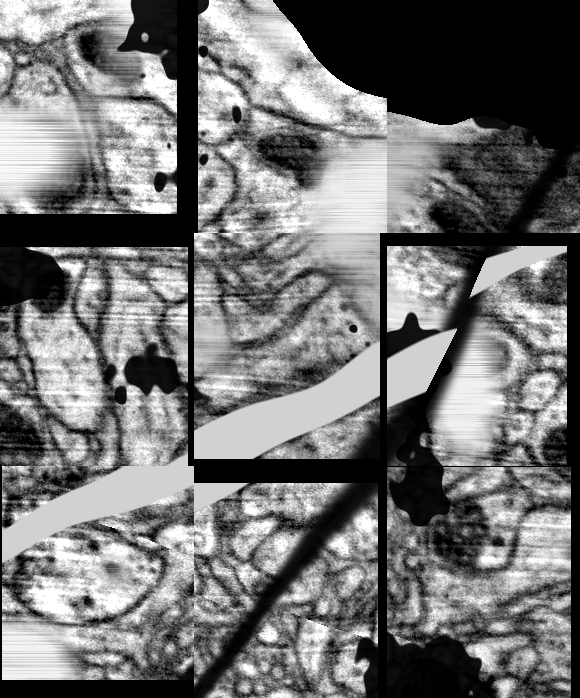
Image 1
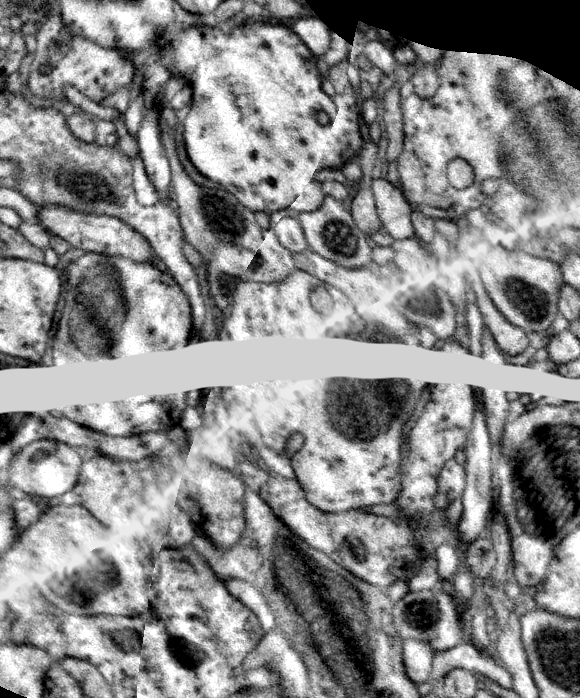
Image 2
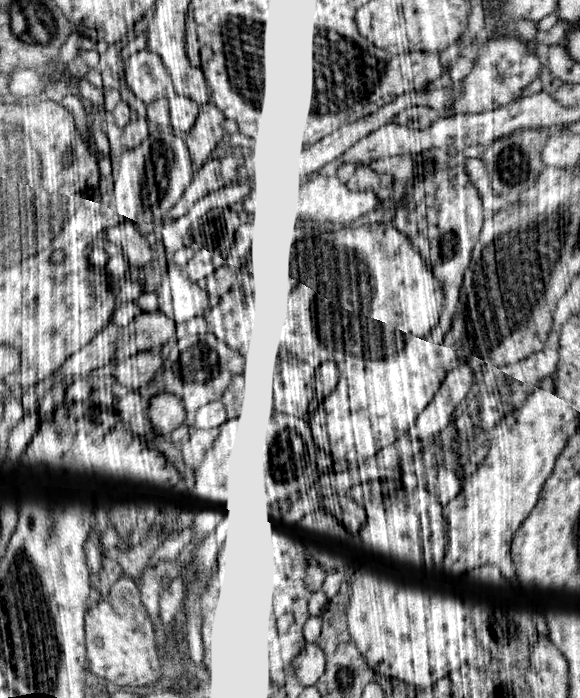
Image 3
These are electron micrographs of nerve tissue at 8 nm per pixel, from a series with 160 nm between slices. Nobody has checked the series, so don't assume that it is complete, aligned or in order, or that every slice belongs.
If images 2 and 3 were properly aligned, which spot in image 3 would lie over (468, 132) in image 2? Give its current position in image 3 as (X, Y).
(21, 288)

